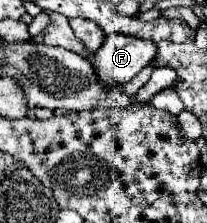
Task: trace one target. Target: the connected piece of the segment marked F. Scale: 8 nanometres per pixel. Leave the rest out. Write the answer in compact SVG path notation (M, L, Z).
M114 33L105 37L105 43L99 47L91 63L99 83L113 89L129 83L153 57L155 45L151 41Z

